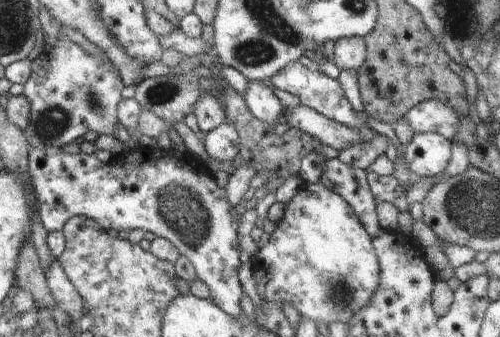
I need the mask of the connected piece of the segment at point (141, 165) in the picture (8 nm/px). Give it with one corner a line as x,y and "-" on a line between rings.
143,142
137,149
130,149
123,154
115,154
109,163
102,163
97,159
95,154
87,155
87,153
79,153
78,155
71,155
58,149
29,149
29,175
31,175
31,182
34,186
34,193
38,202
38,215
42,219
43,226
47,229
47,232
62,231
63,225
67,223
67,219
71,217
87,217
92,221
95,221
103,231
117,230
121,232
123,230
133,231
135,229
141,229
143,231
151,232
159,238
163,238
169,241
179,251
180,255
184,255
190,262
192,267
197,273
198,279
207,285
209,289
209,295
211,295
211,302
217,305
221,311
227,313
229,317
233,319
239,319
243,317
240,302
243,297
244,291
238,277
238,269
240,266
241,250
239,246
238,226
240,225
239,217
237,217
234,207
229,205
227,197
225,197
225,191
223,187
219,187
214,179
213,173
210,172
207,166
199,164
191,154
180,155
173,148
163,149
160,147
151,147
149,144

